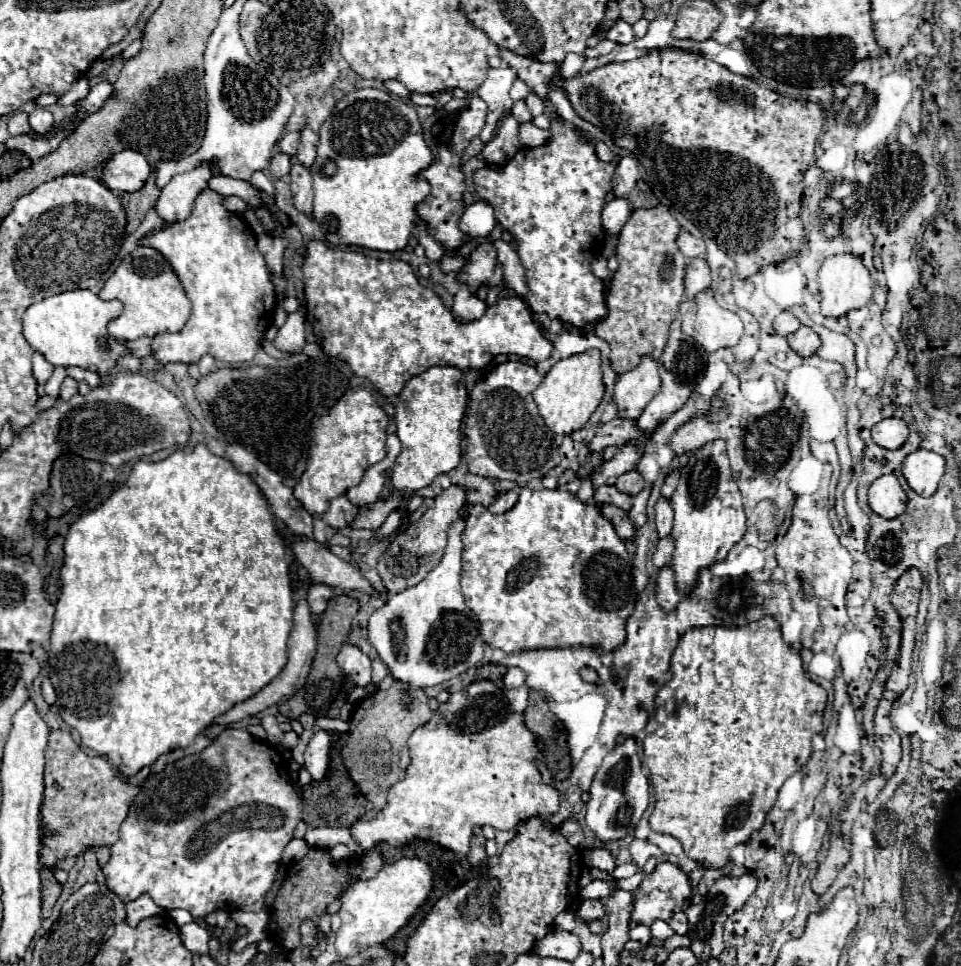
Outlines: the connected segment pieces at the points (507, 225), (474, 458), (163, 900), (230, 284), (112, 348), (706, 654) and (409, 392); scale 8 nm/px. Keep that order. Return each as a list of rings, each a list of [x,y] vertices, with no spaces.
[[[551,122],[551,140],[539,148],[519,148],[519,152],[503,166],[485,166],[475,172],[475,192],[479,200],[489,202],[495,210],[497,222],[513,236],[517,254],[527,270],[527,304],[531,312],[545,312],[551,320],[557,318],[575,328],[599,322],[607,314],[605,286],[591,272],[591,262],[601,254],[605,232],[601,226],[601,210],[607,192],[611,190],[615,168],[601,162],[595,154],[595,144],[579,138],[573,126]]]
[[[505,362],[495,366],[475,384],[469,394],[469,410],[465,414],[465,456],[469,472],[527,484],[531,480],[545,478],[559,464],[561,458],[557,444],[553,442],[555,434],[547,428],[533,402],[533,390],[541,382],[543,376],[533,366],[523,362]]]
[[[227,728],[227,730],[223,730],[203,752],[199,752],[199,754],[191,754],[191,756],[185,756],[185,758],[181,758],[181,760],[177,760],[177,762],[173,762],[173,764],[169,764],[163,772],[159,772],[159,774],[155,774],[155,776],[149,776],[147,778],[147,782],[145,782],[145,786],[141,788],[141,792],[137,794],[137,798],[133,800],[133,804],[131,804],[131,808],[129,808],[129,816],[125,818],[125,822],[121,824],[121,834],[119,834],[119,840],[111,846],[111,858],[109,858],[109,862],[103,866],[103,874],[105,874],[105,884],[107,884],[107,888],[111,890],[111,892],[115,892],[125,904],[129,904],[131,900],[135,900],[135,898],[139,898],[141,894],[149,894],[151,898],[153,898],[153,902],[157,904],[157,906],[161,906],[161,908],[165,908],[165,910],[175,910],[175,908],[183,908],[183,910],[189,910],[191,912],[191,916],[193,918],[203,918],[203,916],[207,916],[209,912],[213,912],[213,910],[217,910],[217,908],[221,908],[221,910],[227,910],[227,912],[233,912],[233,910],[237,910],[237,908],[243,908],[243,906],[249,906],[249,904],[255,904],[257,900],[261,900],[269,890],[271,890],[271,886],[273,886],[273,882],[275,882],[275,874],[277,874],[277,868],[279,868],[279,860],[281,860],[281,852],[283,852],[283,848],[289,844],[289,840],[293,838],[293,830],[295,830],[295,826],[297,826],[297,822],[301,820],[301,798],[299,798],[299,790],[291,784],[291,780],[289,780],[289,764],[275,752],[275,758],[273,758],[273,752],[271,752],[271,748],[269,746],[265,746],[265,744],[261,744],[261,742],[257,742],[247,730],[235,730],[235,728]]]
[[[205,190],[195,200],[195,214],[183,222],[149,236],[145,244],[159,250],[169,262],[173,272],[179,276],[191,304],[191,318],[179,334],[159,334],[153,338],[153,354],[161,364],[167,362],[199,362],[205,354],[213,354],[215,360],[223,362],[249,362],[261,348],[263,332],[273,324],[275,290],[269,282],[269,270],[263,254],[257,250],[257,240],[251,226],[237,214],[223,208],[223,196],[213,190]]]
[[[71,290],[57,296],[45,298],[31,304],[23,314],[23,336],[25,340],[45,356],[53,366],[79,366],[83,370],[93,370],[101,378],[111,376],[115,362],[131,354],[125,342],[113,338],[107,330],[113,318],[123,314],[123,304],[117,300],[101,300],[91,290]]]
[[[765,616],[765,618],[751,622],[751,624],[745,624],[745,626],[733,626],[733,628],[707,626],[707,628],[689,630],[679,640],[679,644],[673,652],[671,672],[673,672],[673,678],[657,692],[655,712],[651,714],[651,718],[645,726],[643,754],[645,754],[645,764],[651,772],[651,782],[655,788],[655,808],[653,808],[653,814],[649,818],[649,824],[655,832],[675,836],[683,844],[685,854],[689,858],[693,858],[695,862],[701,862],[701,864],[711,866],[711,868],[723,868],[729,862],[731,848],[747,842],[749,836],[763,826],[767,812],[775,804],[775,798],[777,798],[781,784],[793,772],[797,772],[803,764],[807,764],[807,760],[811,756],[811,738],[815,734],[823,732],[823,712],[825,712],[825,704],[827,704],[827,692],[825,692],[825,688],[815,684],[811,678],[807,678],[799,650],[795,650],[793,646],[789,646],[781,638],[781,628],[773,616]]]
[[[429,368],[411,378],[399,394],[395,406],[395,426],[401,440],[401,454],[391,468],[393,488],[409,496],[429,486],[439,474],[453,470],[461,460],[461,422],[467,408],[467,390],[459,368]]]

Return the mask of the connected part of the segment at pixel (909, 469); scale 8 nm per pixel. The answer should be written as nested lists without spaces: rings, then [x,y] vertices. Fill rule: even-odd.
[[[915,450],[905,458],[901,472],[919,496],[933,496],[945,474],[945,458],[931,450]]]

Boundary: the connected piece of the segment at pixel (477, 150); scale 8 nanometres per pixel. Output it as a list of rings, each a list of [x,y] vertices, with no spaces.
[[[475,137],[470,143],[469,146],[465,149],[465,152],[463,152],[463,156],[461,159],[461,164],[463,165],[465,161],[470,159],[471,157],[474,157],[481,153],[482,149],[484,147],[484,144],[481,142],[479,137]]]

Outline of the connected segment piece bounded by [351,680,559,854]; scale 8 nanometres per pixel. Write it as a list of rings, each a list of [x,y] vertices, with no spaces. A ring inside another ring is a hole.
[[[489,680],[473,682],[469,688],[453,692],[449,702],[441,704],[433,718],[411,734],[409,754],[411,764],[407,776],[389,790],[387,806],[377,812],[373,820],[359,820],[351,826],[353,838],[363,848],[371,848],[377,842],[405,846],[413,840],[427,840],[441,844],[447,850],[467,854],[475,826],[489,824],[495,830],[513,830],[527,818],[549,816],[559,810],[557,788],[545,784],[535,766],[535,760],[543,756],[535,734],[525,726],[523,714],[507,708],[507,698]]]

